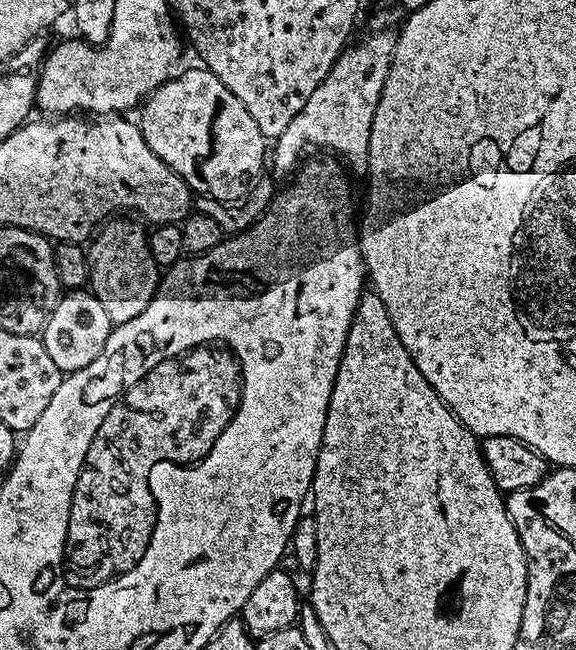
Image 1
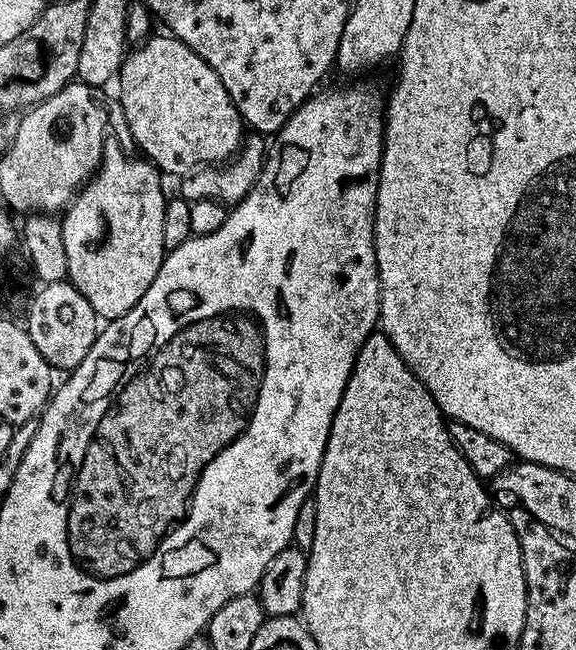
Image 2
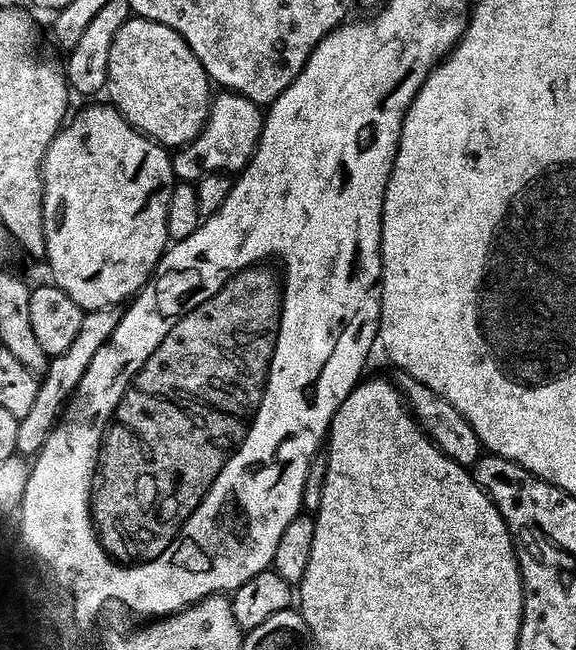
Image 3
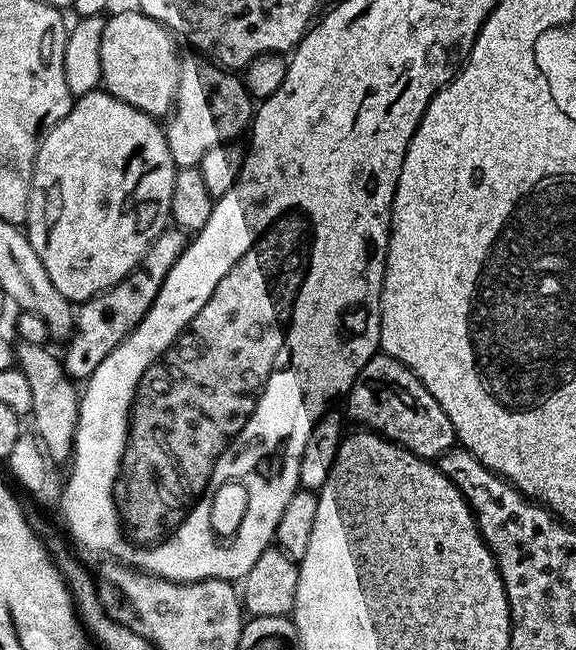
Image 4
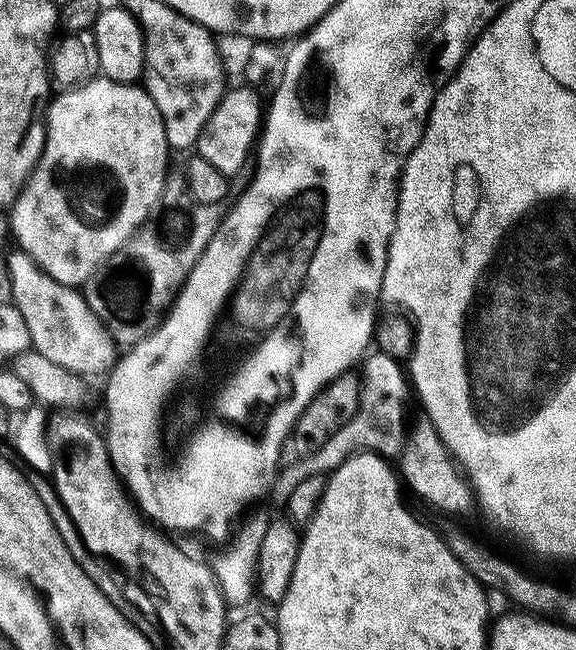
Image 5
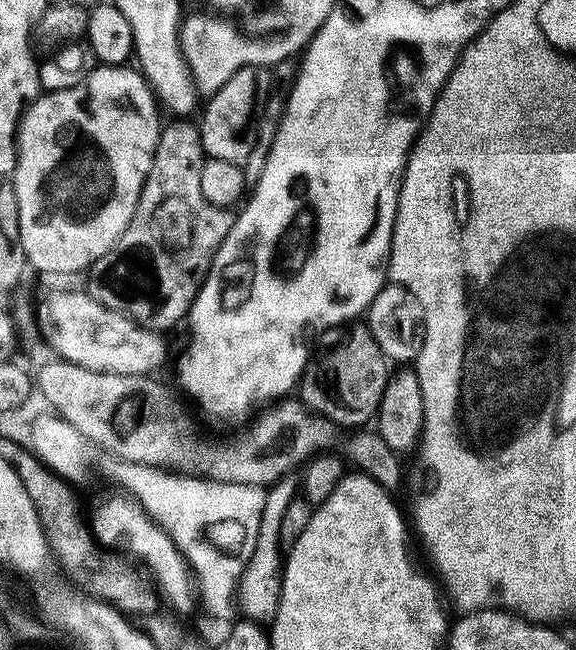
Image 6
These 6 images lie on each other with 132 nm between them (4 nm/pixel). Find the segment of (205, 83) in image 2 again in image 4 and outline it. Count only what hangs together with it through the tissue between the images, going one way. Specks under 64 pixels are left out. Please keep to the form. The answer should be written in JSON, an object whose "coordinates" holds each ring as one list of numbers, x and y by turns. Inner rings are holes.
{"coordinates":[[113,11,104,21,100,83,103,91,114,98,146,114,164,118,171,113,176,103,182,56,181,53,176,53,177,41,173,33,164,25,150,18,145,12,131,11]]}

